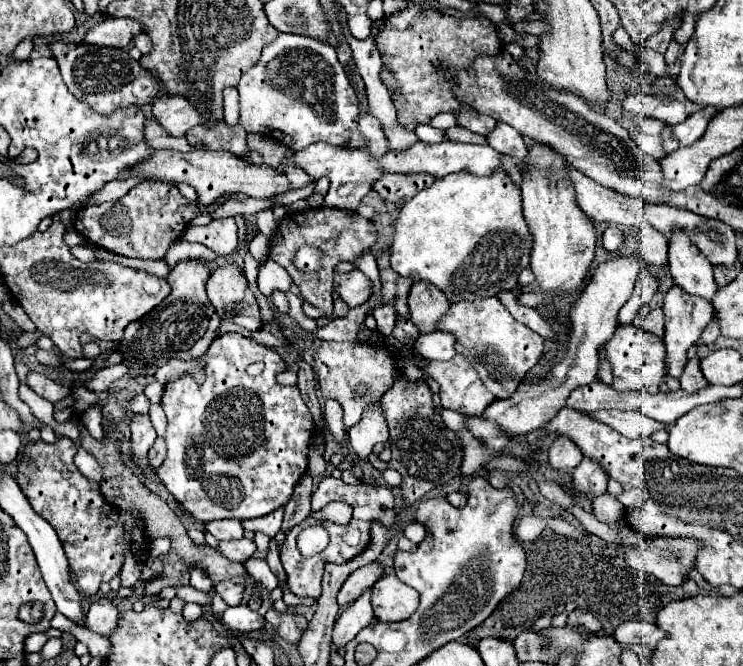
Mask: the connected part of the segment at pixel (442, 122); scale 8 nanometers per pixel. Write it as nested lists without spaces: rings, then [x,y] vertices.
[[[443,113],[443,115],[437,115],[435,121],[431,121],[431,125],[439,127],[439,129],[449,129],[449,127],[457,125],[457,117],[455,117],[455,113]]]

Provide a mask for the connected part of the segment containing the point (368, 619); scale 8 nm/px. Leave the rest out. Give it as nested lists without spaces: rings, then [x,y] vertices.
[[[367,589],[337,617],[337,623],[333,627],[333,641],[337,649],[347,645],[363,627],[369,627],[373,621],[375,621],[375,613],[371,607],[371,589]]]

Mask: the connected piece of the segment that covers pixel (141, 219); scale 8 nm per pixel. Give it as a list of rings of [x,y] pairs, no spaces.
[[[143,181],[117,201],[81,209],[75,217],[73,227],[89,243],[111,253],[139,259],[163,259],[171,243],[183,235],[183,229],[187,229],[187,223],[197,213],[197,205],[189,205],[175,185]]]

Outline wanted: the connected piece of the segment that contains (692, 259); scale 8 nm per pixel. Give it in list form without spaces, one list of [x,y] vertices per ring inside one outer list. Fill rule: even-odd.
[[[673,227],[669,237],[669,273],[679,287],[691,295],[711,301],[717,293],[713,267],[681,227]]]

